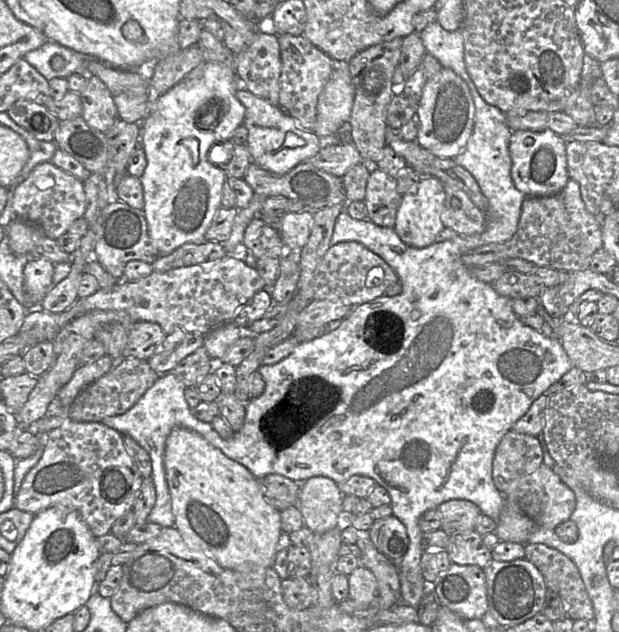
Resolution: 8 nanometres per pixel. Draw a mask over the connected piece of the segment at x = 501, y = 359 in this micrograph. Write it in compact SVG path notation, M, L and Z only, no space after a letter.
M433 22L418 35L426 52L434 56L442 67L452 69L469 87L475 107L473 131L466 147L454 161L475 178L488 199L484 231L475 235L459 234L450 240L416 248L405 244L394 228L379 226L369 219L356 220L343 210L336 220L331 244L355 241L380 256L398 276L402 285L399 295L383 295L356 306L344 320L337 320L342 323L336 329L300 343L276 364L261 365L258 372L265 382L264 392L246 404L244 424L229 439L221 438L211 423L195 418L185 399L186 386L172 372L160 375L128 411L101 420L104 425L133 438L149 454L156 502L148 521L163 528L174 527L175 522L165 477L164 451L166 440L176 427L200 434L260 480L270 474L281 475L300 484L318 476L330 478L337 484L354 475L374 479L389 493L392 515L404 524L407 531L409 545L398 564L398 576L401 602L415 609L425 595L425 580L420 568L423 533L419 528L419 518L444 502L460 499L471 501L482 514L497 522L504 505L504 494L496 488L492 478L495 450L502 437L527 413L532 403L573 368L559 338L547 337L526 326L513 311L513 299L500 295L492 285L474 278L471 269L462 262L463 254L472 249L507 242L513 237L526 196L515 187L511 178L509 142L512 131L507 126L506 115L488 104L473 83L465 64L461 31L446 31L439 23Z

